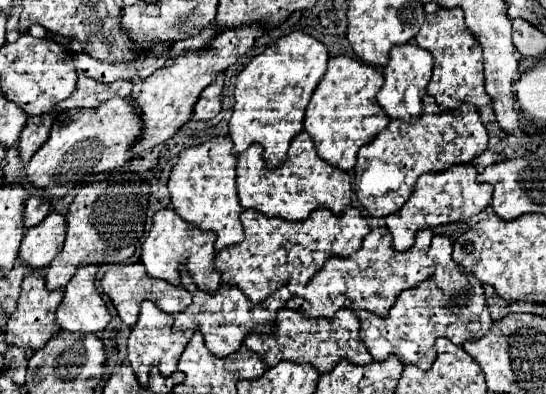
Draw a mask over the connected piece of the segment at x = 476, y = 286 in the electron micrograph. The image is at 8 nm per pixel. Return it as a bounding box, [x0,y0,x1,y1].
[356,235,492,371]

